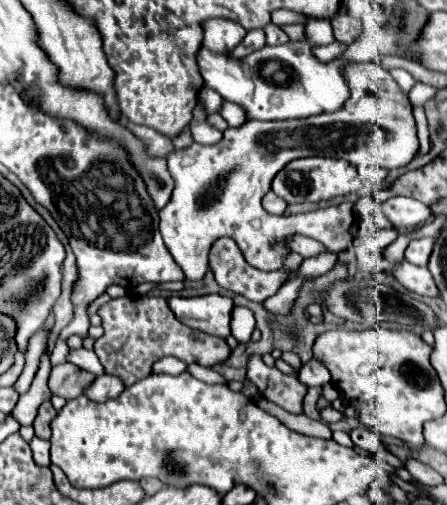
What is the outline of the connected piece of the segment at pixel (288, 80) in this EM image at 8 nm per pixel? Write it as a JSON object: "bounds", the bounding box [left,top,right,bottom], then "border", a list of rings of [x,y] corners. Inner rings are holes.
{"bounds":[196,20,348,120],"border":[[[308,20],[306,24],[308,42],[288,42],[280,46],[264,46],[248,54],[246,58],[232,58],[230,54],[216,54],[208,48],[196,52],[198,70],[204,78],[204,88],[216,90],[224,100],[244,106],[248,118],[254,120],[290,120],[290,118],[308,118],[324,112],[340,110],[348,100],[348,86],[340,68],[346,66],[346,60],[320,62],[312,58],[310,48],[314,44],[332,42],[332,26],[328,20]],[[330,28],[330,38],[328,38]]]}

